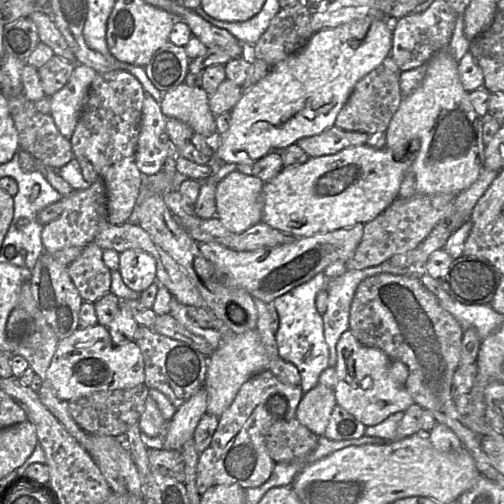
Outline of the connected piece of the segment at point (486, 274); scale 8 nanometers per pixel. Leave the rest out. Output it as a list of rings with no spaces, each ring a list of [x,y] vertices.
[[[465,256],[453,260],[440,277],[444,290],[464,304],[491,304],[502,275],[485,258]]]

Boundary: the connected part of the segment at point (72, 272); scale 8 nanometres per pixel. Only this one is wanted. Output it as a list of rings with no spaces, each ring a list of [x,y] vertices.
[[[93,241],[67,266],[67,271],[82,299],[95,303],[110,292],[111,272],[104,264],[102,249]]]

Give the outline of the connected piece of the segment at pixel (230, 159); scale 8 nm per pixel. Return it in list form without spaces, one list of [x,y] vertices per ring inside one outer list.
[[[365,17],[335,28],[325,28],[314,33],[300,50],[271,66],[271,71],[263,79],[249,88],[244,88],[242,97],[230,111],[231,122],[228,130],[207,138],[215,157],[226,164],[252,164],[270,153],[280,153],[300,139],[318,135],[335,126],[337,115],[357,82],[391,55],[391,20],[396,19]]]

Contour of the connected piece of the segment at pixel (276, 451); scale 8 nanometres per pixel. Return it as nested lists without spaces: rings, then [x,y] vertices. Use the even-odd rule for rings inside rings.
[[[294,417],[275,422],[265,433],[269,455],[275,463],[287,463],[312,452],[318,436]]]

